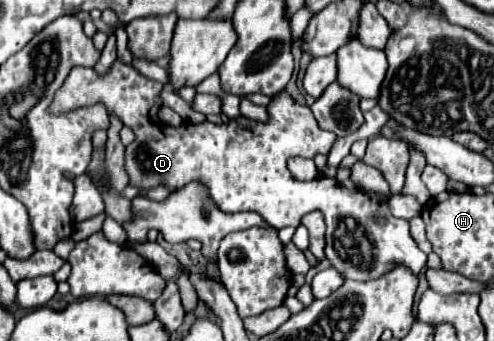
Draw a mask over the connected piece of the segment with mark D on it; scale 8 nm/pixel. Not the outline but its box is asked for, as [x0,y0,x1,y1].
[48,58,426,282]

